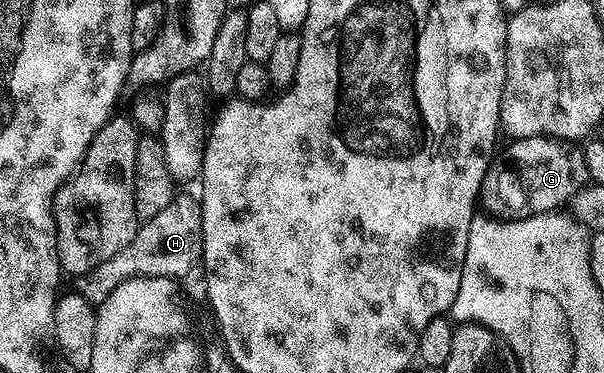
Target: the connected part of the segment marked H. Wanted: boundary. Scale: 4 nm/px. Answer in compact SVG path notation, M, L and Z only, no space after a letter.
M175 194L174 199L165 209L160 209L156 217L145 220L139 226L136 237L116 253L116 257L108 257L96 269L77 280L76 290L89 303L103 303L124 281L132 277L164 277L181 280L202 258L202 204L190 195Z

